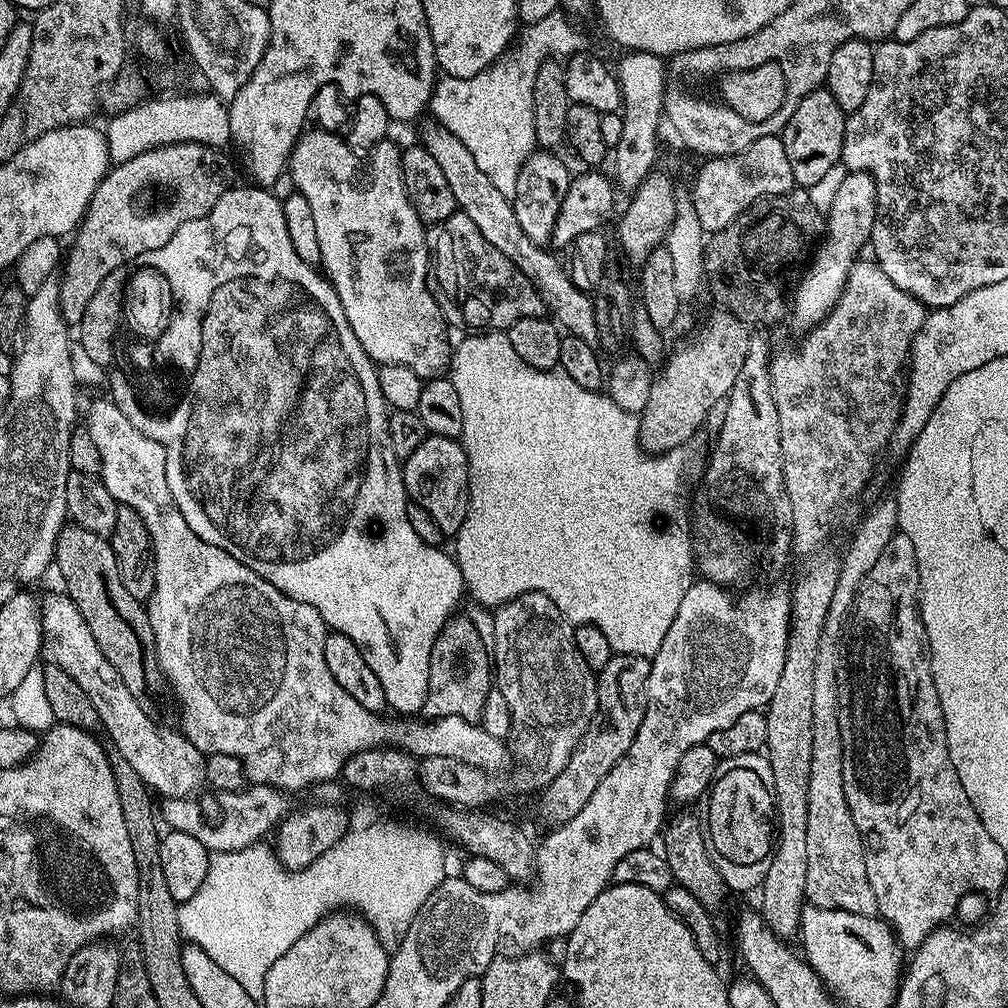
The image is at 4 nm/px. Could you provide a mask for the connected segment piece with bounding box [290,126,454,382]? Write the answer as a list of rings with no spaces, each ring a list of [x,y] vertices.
[[[313,127],[313,132],[305,131],[300,139],[296,141],[295,148],[292,149],[292,159],[290,161],[290,176],[292,172],[292,180],[295,191],[302,194],[302,198],[306,198],[306,202],[310,205],[310,214],[314,214],[314,226],[318,230],[318,246],[320,247],[320,264],[324,268],[323,275],[326,277],[327,283],[330,285],[331,291],[336,293],[336,298],[342,302],[342,310],[347,324],[352,328],[352,335],[359,342],[361,348],[364,349],[369,361],[375,362],[377,365],[382,364],[401,364],[410,370],[414,370],[414,374],[418,374],[420,379],[427,382],[443,377],[449,371],[452,363],[453,345],[448,345],[449,325],[444,318],[444,309],[441,301],[432,293],[433,285],[430,283],[430,244],[424,241],[424,231],[426,225],[420,219],[419,214],[414,210],[412,205],[412,197],[408,195],[408,185],[405,181],[402,170],[400,169],[401,149],[395,148],[391,144],[391,139],[385,138],[379,144],[373,144],[367,153],[368,161],[365,162],[359,151],[353,149],[351,143],[347,139],[343,140],[343,135],[334,132],[325,132],[323,128]]]

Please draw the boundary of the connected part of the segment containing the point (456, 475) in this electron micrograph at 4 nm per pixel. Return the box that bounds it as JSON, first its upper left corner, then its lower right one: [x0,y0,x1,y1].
[402,434,468,537]

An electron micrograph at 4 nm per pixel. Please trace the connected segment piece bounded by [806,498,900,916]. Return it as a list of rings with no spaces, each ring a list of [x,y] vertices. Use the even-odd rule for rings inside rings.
[[[895,499],[880,500],[868,514],[861,520],[860,525],[856,528],[856,533],[852,536],[852,541],[848,544],[848,549],[842,552],[842,561],[840,563],[840,574],[838,578],[838,586],[834,588],[834,599],[830,602],[830,610],[826,614],[826,626],[822,630],[822,638],[818,642],[818,658],[814,658],[814,706],[812,707],[812,725],[814,726],[814,754],[810,757],[810,811],[808,820],[806,821],[806,858],[808,865],[806,866],[806,900],[809,905],[817,908],[833,908],[834,910],[846,910],[850,914],[862,914],[863,916],[877,915],[876,899],[874,898],[874,890],[870,886],[870,878],[866,874],[866,854],[864,853],[864,839],[860,837],[858,826],[854,826],[854,814],[850,814],[850,806],[846,802],[846,786],[844,785],[844,771],[842,770],[842,726],[838,726],[838,670],[840,669],[840,654],[842,651],[842,641],[846,635],[845,620],[851,613],[852,604],[856,600],[856,591],[858,586],[862,586],[862,578],[866,578],[866,574],[870,574],[874,562],[878,562],[882,550],[890,543],[890,538],[894,538],[899,529],[898,522],[898,506]]]

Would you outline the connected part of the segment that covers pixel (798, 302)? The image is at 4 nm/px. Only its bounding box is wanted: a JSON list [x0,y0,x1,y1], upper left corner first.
[790,172,876,330]

